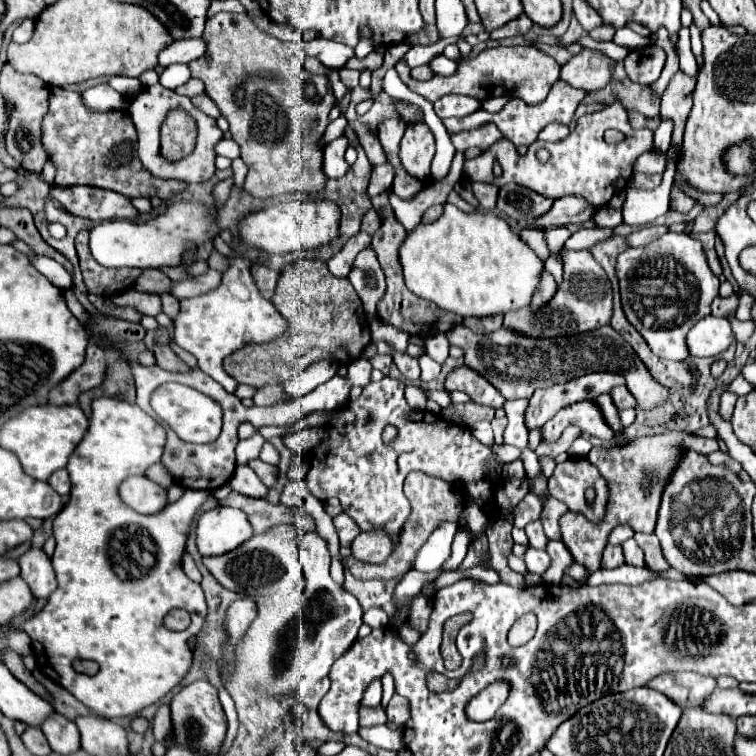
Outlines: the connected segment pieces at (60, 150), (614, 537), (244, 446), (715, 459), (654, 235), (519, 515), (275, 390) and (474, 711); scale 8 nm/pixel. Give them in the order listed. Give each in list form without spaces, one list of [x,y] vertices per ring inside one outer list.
[[[52,87],[50,111],[42,121],[42,143],[48,159],[56,167],[54,183],[58,187],[90,185],[116,191],[128,199],[158,195],[162,201],[172,199],[186,187],[174,179],[154,179],[154,175],[142,167],[136,153],[134,123],[126,111],[90,111],[76,91]]]
[[[618,525],[612,533],[610,533],[610,539],[608,543],[610,545],[622,545],[626,539],[630,539],[634,535],[634,531],[628,527],[628,525]]]
[[[256,431],[252,437],[242,439],[235,449],[237,464],[247,464],[248,461],[252,461],[254,457],[258,457],[258,453],[260,453],[260,449],[262,449],[262,443],[264,443],[264,437],[262,437],[258,431]]]
[[[714,451],[714,453],[710,453],[710,455],[708,455],[708,461],[714,463],[714,465],[724,463],[724,465],[728,465],[728,469],[732,469],[734,473],[740,473],[740,471],[742,471],[742,469],[738,467],[738,463],[736,463],[730,455],[726,455],[726,453],[722,453],[722,451]]]
[[[646,225],[646,227],[638,227],[634,229],[630,235],[626,235],[626,241],[630,247],[640,247],[640,245],[646,245],[648,241],[654,241],[658,239],[660,235],[664,235],[668,231],[666,225]]]
[[[530,491],[514,508],[513,514],[514,517],[516,517],[516,519],[514,519],[514,525],[520,527],[520,529],[524,529],[530,521],[540,519],[540,513],[542,513],[542,503],[540,503],[540,499],[536,497],[536,493]]]
[[[262,387],[256,391],[254,403],[256,405],[272,405],[272,401],[278,401],[282,397],[282,389],[280,387]]]
[[[496,683],[486,687],[484,691],[480,691],[476,697],[472,697],[466,705],[466,717],[470,721],[482,723],[494,717],[494,713],[498,711],[498,707],[504,703],[508,695],[508,687],[504,683]]]

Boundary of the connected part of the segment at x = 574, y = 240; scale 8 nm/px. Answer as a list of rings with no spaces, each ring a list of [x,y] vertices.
[[[578,229],[570,239],[564,243],[566,249],[588,249],[588,245],[594,245],[596,241],[602,241],[612,235],[612,229]]]

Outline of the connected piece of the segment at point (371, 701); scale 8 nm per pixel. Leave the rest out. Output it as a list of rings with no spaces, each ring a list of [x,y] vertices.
[[[376,681],[376,683],[372,683],[372,685],[368,687],[368,691],[364,693],[362,705],[364,705],[364,707],[376,707],[376,705],[380,705],[380,701],[382,701],[382,683]]]

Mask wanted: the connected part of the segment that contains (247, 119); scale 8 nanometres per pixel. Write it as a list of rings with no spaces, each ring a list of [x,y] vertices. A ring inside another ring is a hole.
[[[218,13],[206,21],[204,41],[208,43],[206,53],[190,63],[192,77],[202,79],[206,93],[218,103],[220,113],[230,123],[232,139],[240,145],[242,161],[250,167],[244,189],[252,197],[270,199],[290,193],[320,193],[326,185],[324,175],[324,145],[322,145],[322,169],[296,169],[292,161],[300,155],[306,159],[316,159],[320,153],[320,137],[324,135],[330,119],[328,113],[336,105],[336,97],[330,81],[322,75],[312,75],[304,69],[304,51],[296,43],[284,43],[264,31],[260,31],[254,21],[244,13]],[[304,145],[304,153],[288,153],[290,147]]]

